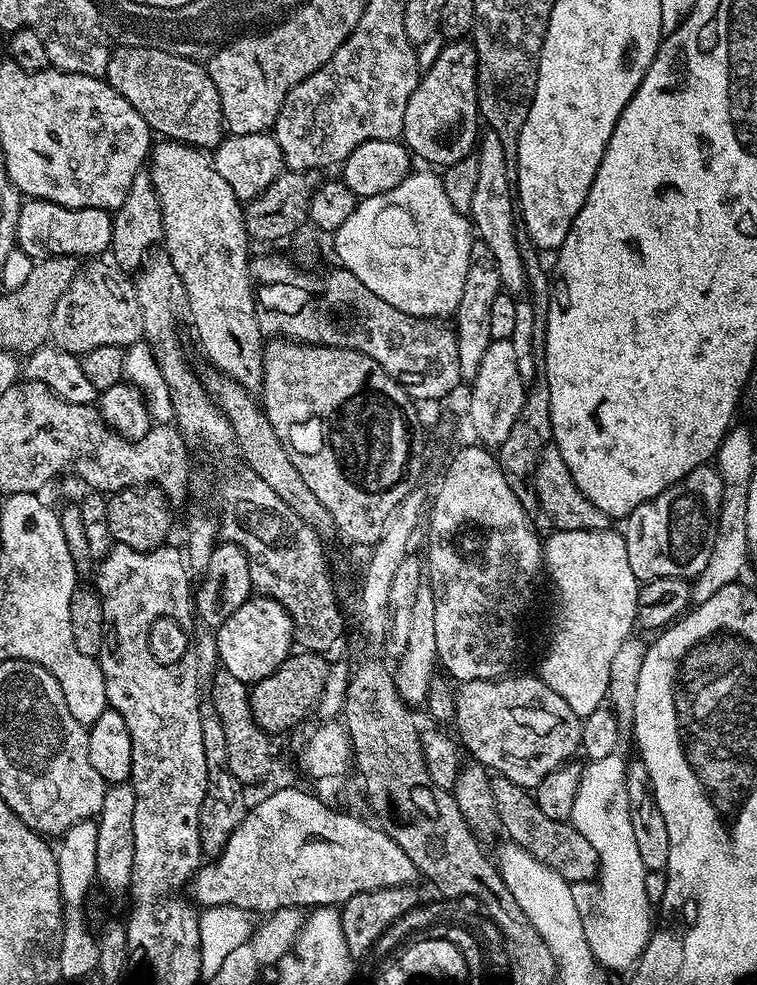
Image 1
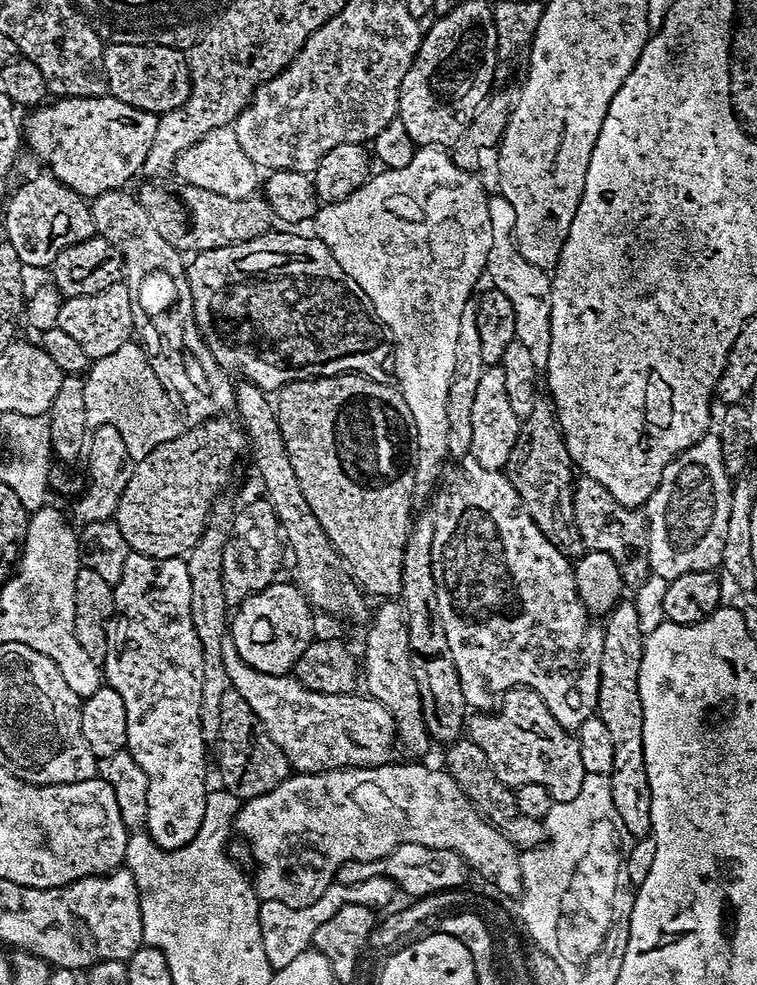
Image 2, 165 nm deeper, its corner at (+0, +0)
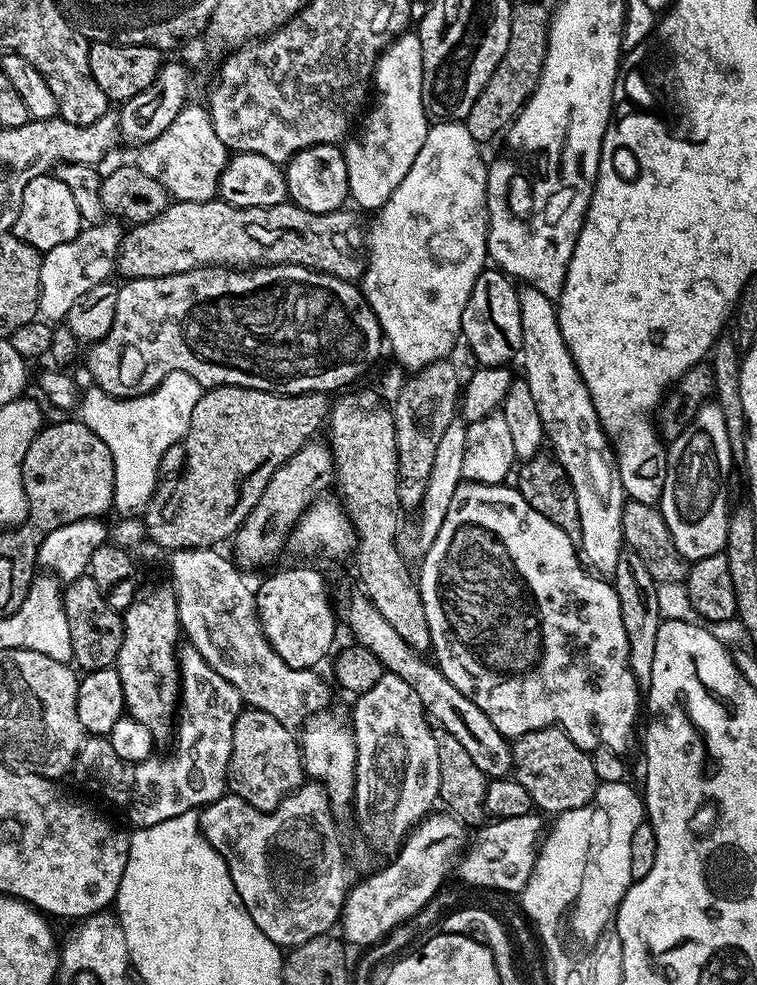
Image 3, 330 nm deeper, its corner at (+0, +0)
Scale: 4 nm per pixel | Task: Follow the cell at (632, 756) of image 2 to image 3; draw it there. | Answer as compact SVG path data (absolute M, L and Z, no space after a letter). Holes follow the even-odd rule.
M627 550L621 551L618 566L610 573L610 583L622 606L622 626L626 626L626 642L630 642L630 670L637 682L646 686L650 682L650 674L654 674L654 650L662 623L658 610L657 584L654 578L650 578L650 570L646 570L642 558Z

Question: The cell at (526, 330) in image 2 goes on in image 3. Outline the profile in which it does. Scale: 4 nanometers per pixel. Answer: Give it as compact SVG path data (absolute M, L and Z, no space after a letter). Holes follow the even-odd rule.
M527 286L519 289L517 298L522 322L519 353L524 360L522 378L530 386L534 406L538 406L538 418L542 418L547 447L562 470L566 470L574 486L574 498L578 498L578 522L582 522L579 555L589 569L610 574L618 566L618 558L625 547L622 510L626 497L614 449L600 425L586 382L580 377L580 371L576 369L576 363L572 361L570 350L562 338L556 304L540 290Z

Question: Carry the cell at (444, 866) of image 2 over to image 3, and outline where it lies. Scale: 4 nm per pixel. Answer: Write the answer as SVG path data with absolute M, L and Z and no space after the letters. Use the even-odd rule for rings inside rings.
M527 812L522 814L522 818L493 819L485 823L459 857L461 878L472 888L488 888L507 894L523 892L536 865L536 853L546 832L546 824L539 818L539 815Z

